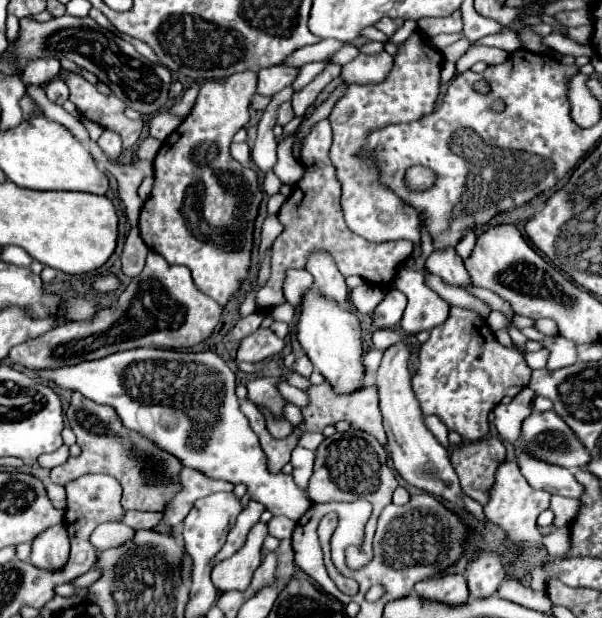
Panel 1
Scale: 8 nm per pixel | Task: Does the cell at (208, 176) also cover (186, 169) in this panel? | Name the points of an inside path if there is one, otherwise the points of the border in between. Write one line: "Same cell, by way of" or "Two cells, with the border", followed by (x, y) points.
Same cell, by way of (198, 170)

